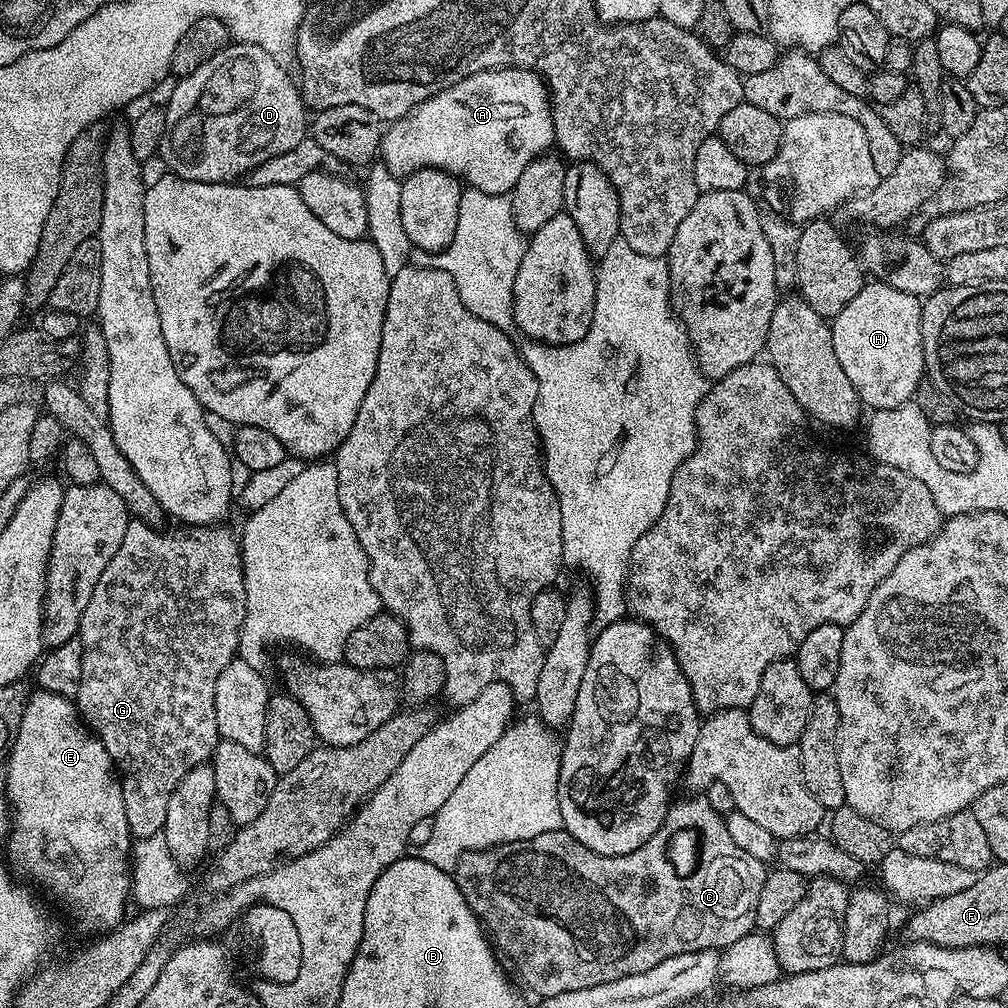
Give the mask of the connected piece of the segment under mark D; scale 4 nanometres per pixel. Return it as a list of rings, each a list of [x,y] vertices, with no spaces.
[[[229,43],[210,62],[198,66],[189,76],[177,79],[176,89],[163,109],[164,139],[158,149],[168,163],[167,171],[194,182],[226,184],[247,177],[248,173],[262,166],[286,150],[294,150],[298,142],[306,139],[310,116],[304,113],[306,100],[301,89],[288,77],[281,61],[276,60],[265,48],[253,44]]]

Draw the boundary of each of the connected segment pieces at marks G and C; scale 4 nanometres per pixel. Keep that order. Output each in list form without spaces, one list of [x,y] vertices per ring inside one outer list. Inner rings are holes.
[[[129,519],[128,529],[126,530],[126,538],[122,538],[122,546],[118,550],[118,554],[114,554],[114,558],[110,558],[110,566],[106,566],[106,570],[102,570],[102,578],[98,582],[98,586],[94,590],[94,598],[90,598],[90,606],[86,606],[86,610],[82,614],[82,622],[78,639],[84,647],[84,657],[82,658],[82,682],[78,694],[74,697],[74,703],[87,727],[101,740],[106,746],[106,750],[110,754],[113,765],[118,769],[118,779],[120,789],[124,795],[124,805],[126,806],[126,822],[128,828],[132,832],[133,837],[143,838],[146,836],[158,836],[164,831],[164,823],[166,822],[166,810],[170,806],[170,798],[174,794],[174,790],[182,778],[186,778],[186,774],[190,770],[194,770],[194,766],[209,763],[214,754],[214,750],[220,745],[220,731],[218,730],[218,717],[214,714],[214,686],[218,686],[218,674],[222,674],[222,670],[226,670],[226,666],[230,666],[232,660],[237,659],[238,649],[240,646],[240,631],[243,630],[244,624],[244,558],[237,533],[232,533],[225,526],[196,526],[191,530],[180,530],[184,532],[159,532],[159,527],[153,526],[151,523],[145,523],[139,519]]]
[[[706,798],[700,800],[684,800],[673,803],[668,809],[662,826],[638,850],[621,856],[603,856],[578,842],[578,838],[559,832],[538,834],[529,840],[519,840],[509,844],[498,844],[495,848],[481,848],[478,852],[465,852],[456,863],[454,879],[462,890],[470,910],[480,919],[487,935],[494,941],[501,953],[511,956],[524,984],[540,998],[563,994],[570,990],[586,990],[590,986],[599,986],[604,982],[627,975],[640,974],[644,970],[652,970],[660,962],[675,955],[690,954],[692,951],[723,950],[730,942],[738,942],[738,938],[746,938],[756,928],[756,911],[758,910],[758,894],[762,894],[762,882],[766,875],[765,861],[746,854],[734,838],[730,838],[727,823],[721,822],[721,813],[713,810],[712,803]]]

